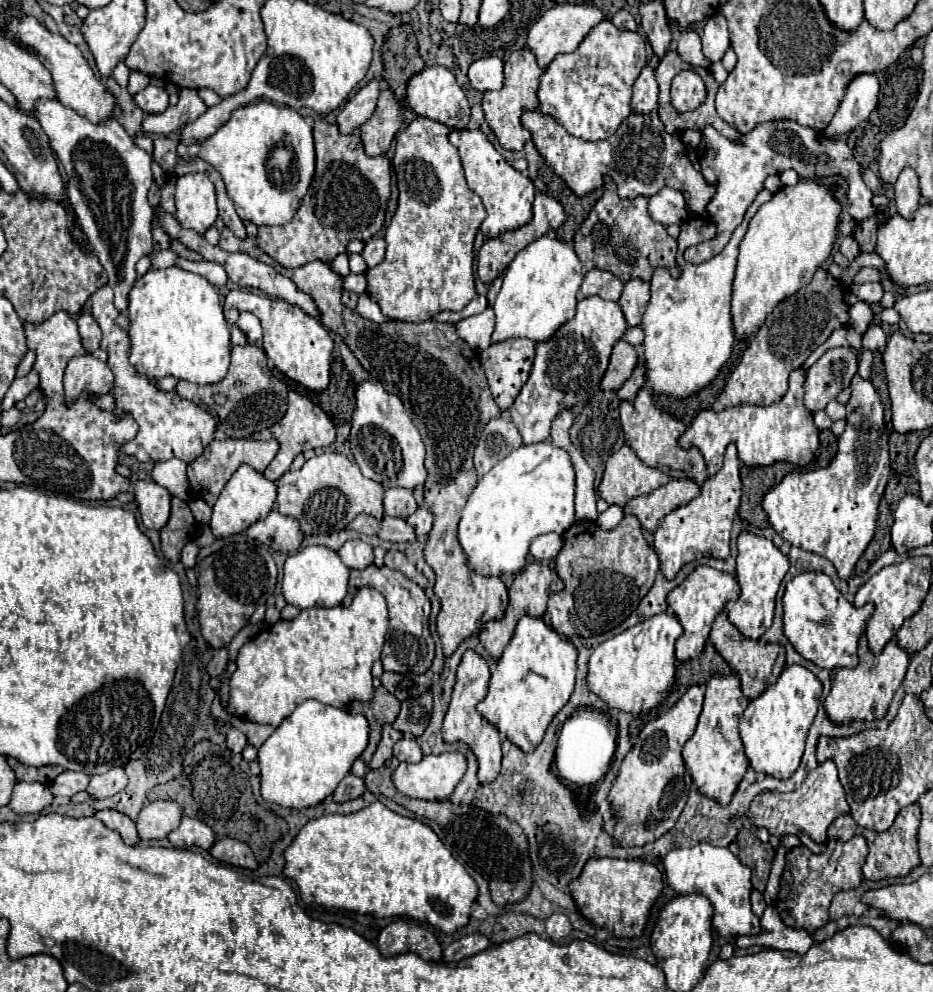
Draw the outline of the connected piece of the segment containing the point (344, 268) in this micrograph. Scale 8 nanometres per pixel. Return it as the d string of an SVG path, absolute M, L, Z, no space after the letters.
M339 253L335 259L331 259L329 267L331 267L337 275L341 275L341 277L349 275L349 255L347 255L347 253Z

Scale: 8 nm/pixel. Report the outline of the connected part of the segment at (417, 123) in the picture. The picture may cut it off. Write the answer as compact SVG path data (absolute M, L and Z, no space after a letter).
M415 117L395 137L393 167L397 175L397 211L385 229L385 259L373 269L367 269L367 295L379 303L383 315L397 321L429 321L439 311L461 311L477 293L473 279L473 239L479 225L487 217L481 197L473 193L463 175L457 149L447 139L449 129L425 117Z

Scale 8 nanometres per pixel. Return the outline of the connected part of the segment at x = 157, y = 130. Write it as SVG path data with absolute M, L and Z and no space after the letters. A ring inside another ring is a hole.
M181 89L179 103L175 107L167 107L163 113L157 113L157 115L145 115L141 127L145 133L169 135L169 133L181 129L183 125L195 121L205 111L207 111L207 107L199 99L195 89Z

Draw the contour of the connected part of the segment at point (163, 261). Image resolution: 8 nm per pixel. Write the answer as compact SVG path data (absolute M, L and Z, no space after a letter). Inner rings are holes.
M165 249L165 251L153 251L151 255L151 267L153 269L165 269L165 267L171 267L173 263L175 263L175 259L177 259L177 255L173 255L173 251L169 251L169 249Z

